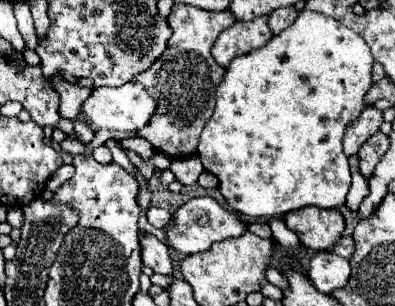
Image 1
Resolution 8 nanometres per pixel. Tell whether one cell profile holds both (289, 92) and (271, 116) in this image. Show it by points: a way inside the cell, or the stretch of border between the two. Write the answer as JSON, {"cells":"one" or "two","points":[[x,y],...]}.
{"cells":"one","points":[[272,99]]}

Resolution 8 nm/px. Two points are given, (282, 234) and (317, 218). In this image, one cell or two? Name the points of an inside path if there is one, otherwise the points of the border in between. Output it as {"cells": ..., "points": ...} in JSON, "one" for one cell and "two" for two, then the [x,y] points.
{"cells":"two","points":[[283,219],[285,221],[285,224],[288,226],[288,229],[291,229],[298,236],[301,245]]}

